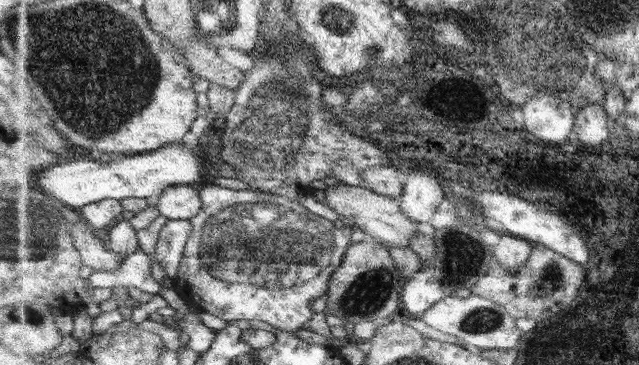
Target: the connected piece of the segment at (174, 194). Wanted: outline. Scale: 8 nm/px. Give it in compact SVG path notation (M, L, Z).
M185 184L167 187L153 202L167 220L191 220L203 208L199 185Z

